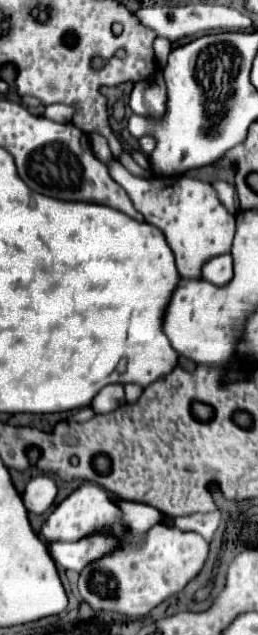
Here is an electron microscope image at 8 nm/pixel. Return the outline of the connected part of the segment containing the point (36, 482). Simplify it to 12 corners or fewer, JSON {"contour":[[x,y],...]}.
{"contour":[[48,474],[34,476],[22,498],[28,512],[42,514],[54,504],[58,486]]}

